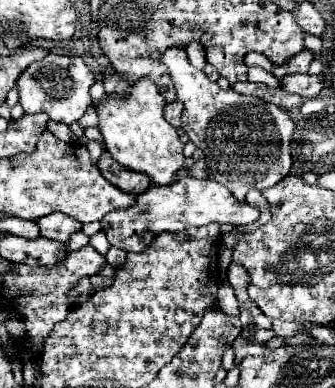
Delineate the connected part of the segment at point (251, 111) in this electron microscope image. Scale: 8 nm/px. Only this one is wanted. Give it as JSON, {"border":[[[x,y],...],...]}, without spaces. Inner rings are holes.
{"border":[[[172,46],[160,56],[160,62],[168,68],[178,100],[184,102],[182,128],[204,152],[208,170],[216,182],[222,182],[244,202],[248,190],[270,188],[290,172],[290,142],[294,132],[290,112],[254,96],[236,94],[232,88],[218,88],[216,82],[210,82],[202,70],[190,64],[186,46]]]}

